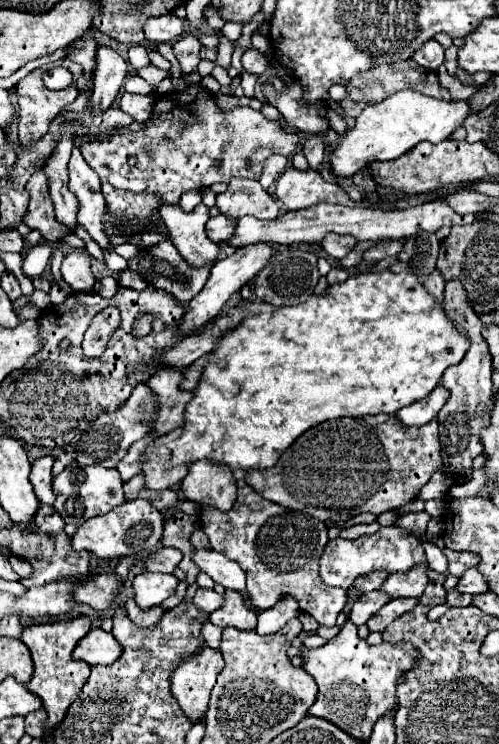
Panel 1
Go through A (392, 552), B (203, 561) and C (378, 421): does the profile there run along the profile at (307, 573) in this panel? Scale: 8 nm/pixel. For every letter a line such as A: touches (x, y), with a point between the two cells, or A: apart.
A: touches (319, 572)
B: touches (244, 574)
C: touches (281, 504)

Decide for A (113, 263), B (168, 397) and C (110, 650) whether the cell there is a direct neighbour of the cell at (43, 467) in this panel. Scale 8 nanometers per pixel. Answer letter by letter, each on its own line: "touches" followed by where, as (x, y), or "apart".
A: apart
B: apart
C: apart

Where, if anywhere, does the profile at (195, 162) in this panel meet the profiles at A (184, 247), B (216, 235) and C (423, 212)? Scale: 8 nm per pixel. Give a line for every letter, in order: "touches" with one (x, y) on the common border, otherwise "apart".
A: touches (159, 204)
B: apart
C: apart

